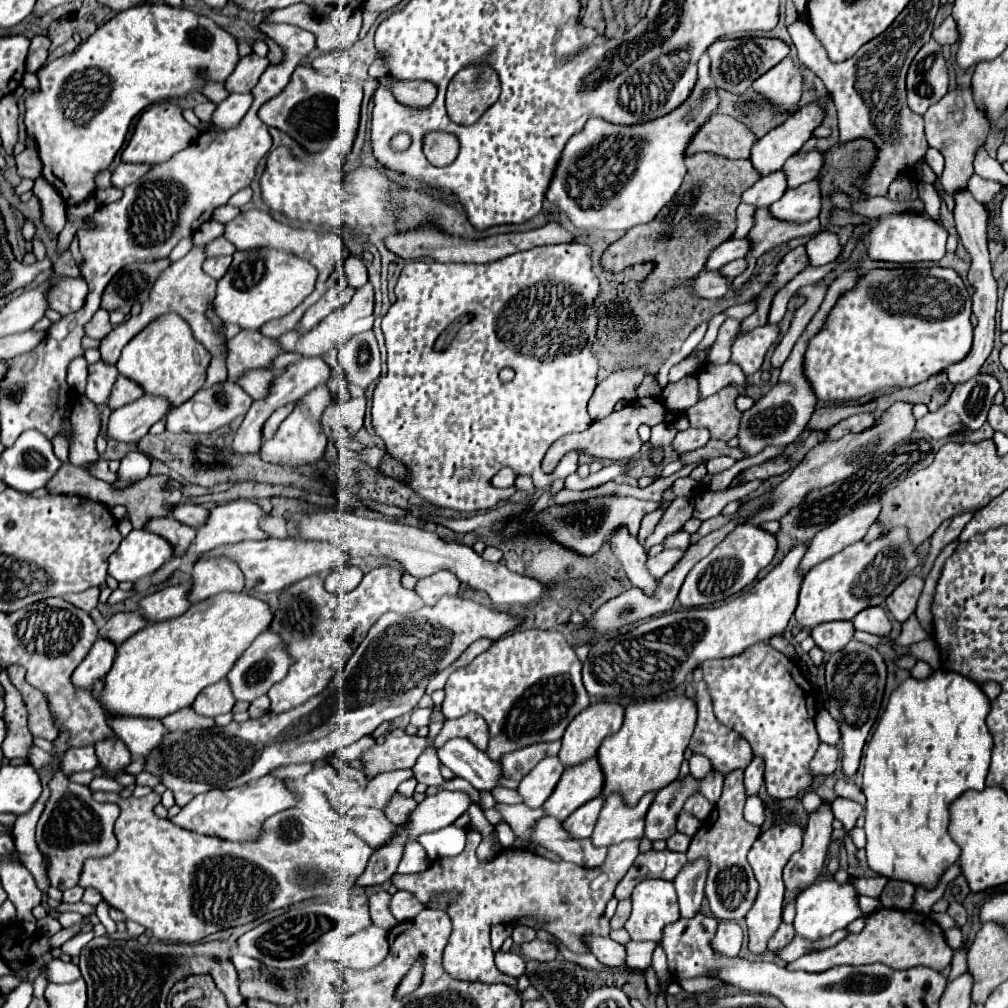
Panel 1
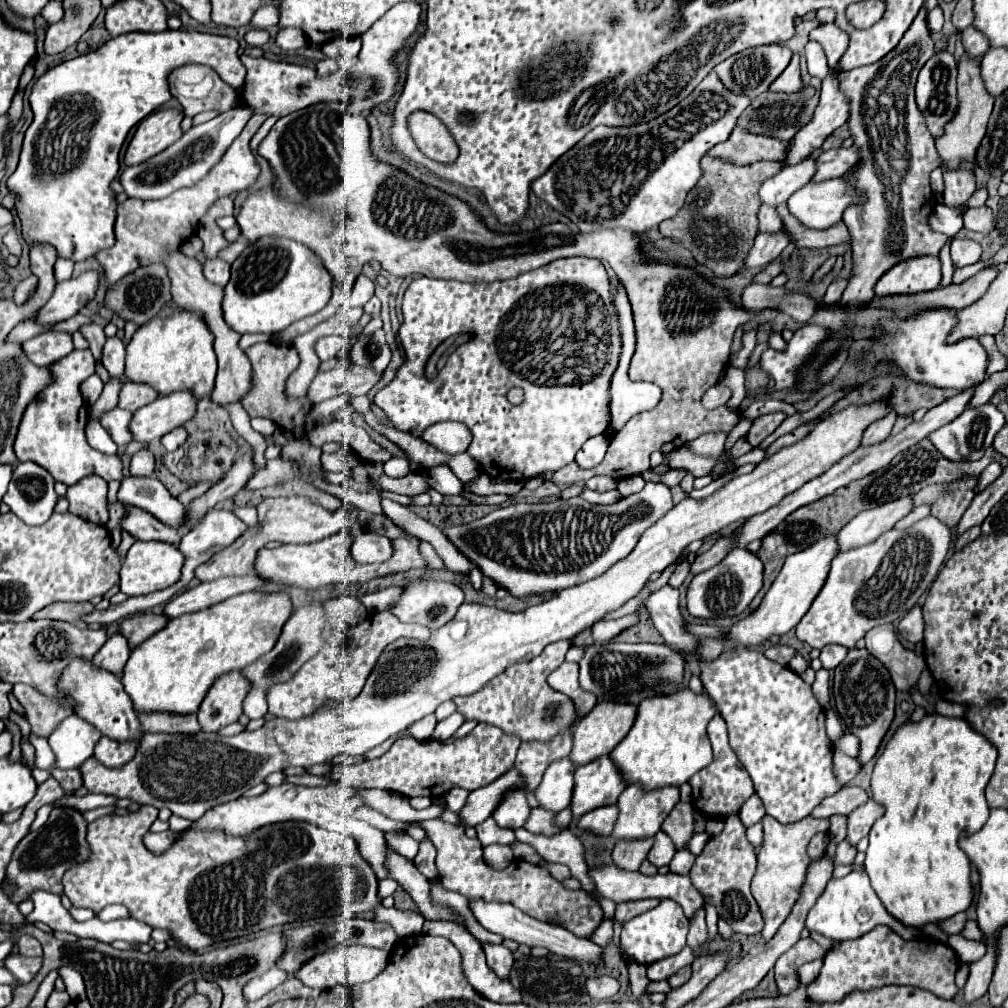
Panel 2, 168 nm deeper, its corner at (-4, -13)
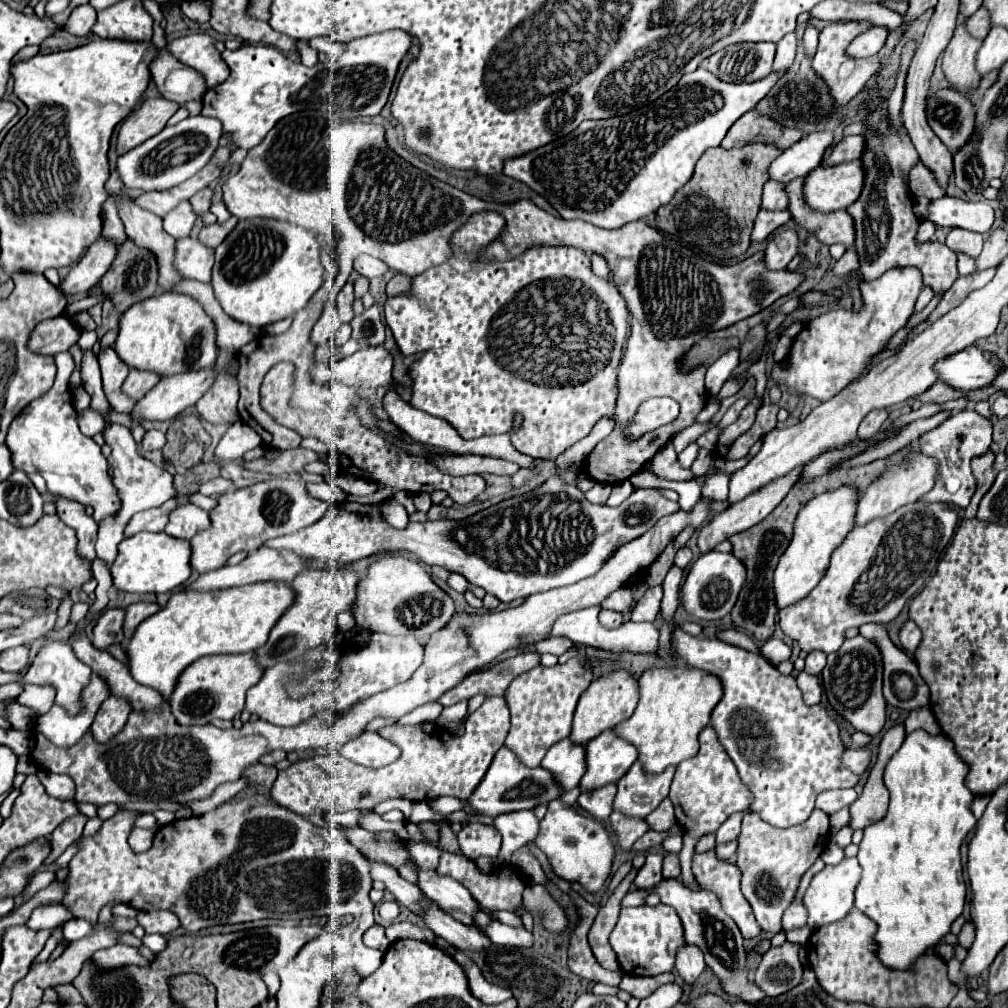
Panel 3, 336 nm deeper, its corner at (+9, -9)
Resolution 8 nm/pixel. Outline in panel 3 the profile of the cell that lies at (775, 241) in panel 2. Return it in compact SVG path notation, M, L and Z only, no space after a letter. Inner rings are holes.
M761 210L751 232L751 242L765 242L767 236L773 234L777 228L781 228L785 222L789 222L787 210L771 210L771 212Z

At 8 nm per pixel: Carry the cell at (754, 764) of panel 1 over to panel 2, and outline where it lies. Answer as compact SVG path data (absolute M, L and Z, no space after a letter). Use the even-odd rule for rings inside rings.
M752 796L740 810L740 822L750 828L752 824L760 822L764 818L764 806L762 806L762 800L758 800L758 796Z

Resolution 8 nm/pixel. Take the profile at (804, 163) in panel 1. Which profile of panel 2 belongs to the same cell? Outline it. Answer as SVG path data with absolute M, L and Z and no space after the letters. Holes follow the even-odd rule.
M842 146L836 150L828 150L822 152L818 156L818 170L816 176L812 178L814 182L822 182L822 180L830 180L830 178L840 178L844 174L848 174L860 160L860 148L858 146Z

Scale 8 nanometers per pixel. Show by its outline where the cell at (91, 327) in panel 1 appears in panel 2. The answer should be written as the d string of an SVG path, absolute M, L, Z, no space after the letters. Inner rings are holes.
M108 338L106 340L104 354L102 354L102 364L110 372L112 378L118 378L118 380L126 382L126 374L124 374L124 344L122 344L122 340L118 340L118 338Z

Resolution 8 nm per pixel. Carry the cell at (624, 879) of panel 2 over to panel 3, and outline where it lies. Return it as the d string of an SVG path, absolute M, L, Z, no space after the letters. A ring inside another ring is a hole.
M665 878L659 884L655 884L651 890L661 898L663 904L669 904L677 910L683 922L685 940L703 950L707 966L723 980L723 986L729 994L739 996L741 1000L747 1000L747 1002L759 1002L765 998L765 994L755 984L747 982L747 974L745 974L747 952L743 948L743 936L737 924L721 910L721 904L715 894L705 890L691 892L681 880L665 880Z

